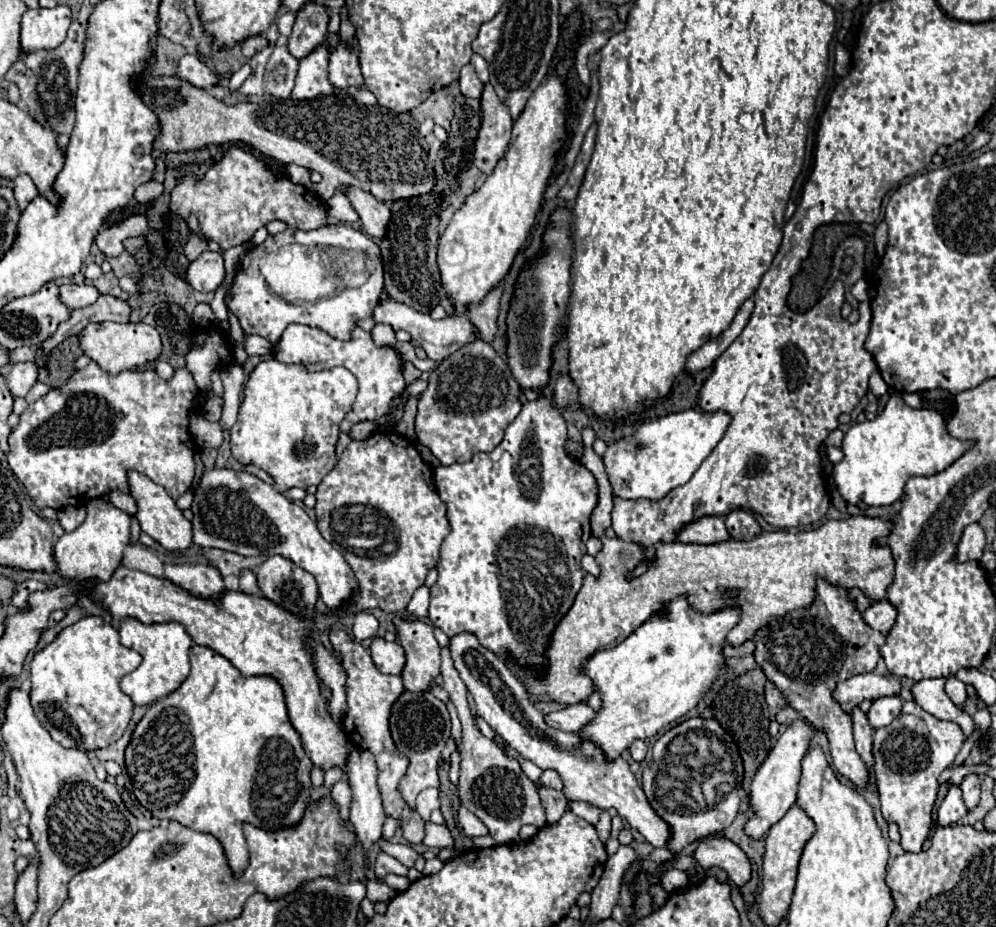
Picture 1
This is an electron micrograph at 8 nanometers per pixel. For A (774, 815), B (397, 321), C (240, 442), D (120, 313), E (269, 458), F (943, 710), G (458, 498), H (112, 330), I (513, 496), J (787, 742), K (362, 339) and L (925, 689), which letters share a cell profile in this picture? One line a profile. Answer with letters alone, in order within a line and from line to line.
A J
B
C E
D
F L
G I
H
K

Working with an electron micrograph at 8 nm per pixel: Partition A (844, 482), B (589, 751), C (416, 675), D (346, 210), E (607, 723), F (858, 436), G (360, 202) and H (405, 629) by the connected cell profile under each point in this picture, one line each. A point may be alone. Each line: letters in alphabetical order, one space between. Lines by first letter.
A F
B
C H
D
E
G

